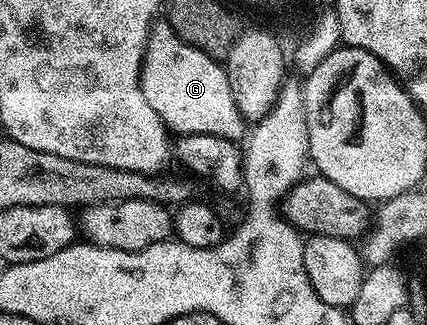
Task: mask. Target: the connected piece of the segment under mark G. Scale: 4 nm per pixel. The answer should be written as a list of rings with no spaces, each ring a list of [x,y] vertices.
[[[165,21],[151,24],[151,35],[147,38],[147,48],[143,54],[141,69],[141,89],[145,93],[145,101],[153,108],[153,113],[161,117],[163,126],[175,135],[192,135],[193,133],[209,133],[213,137],[223,137],[239,141],[248,134],[249,123],[244,119],[241,109],[237,109],[237,101],[233,101],[233,89],[229,85],[226,66],[216,56],[205,53],[193,45],[189,45]]]

